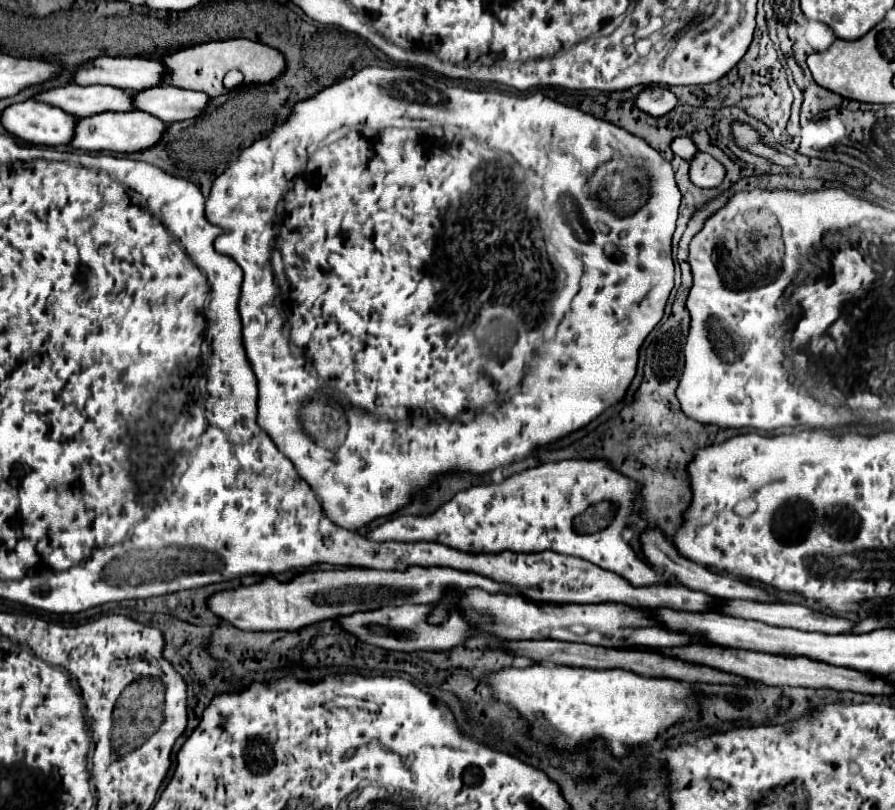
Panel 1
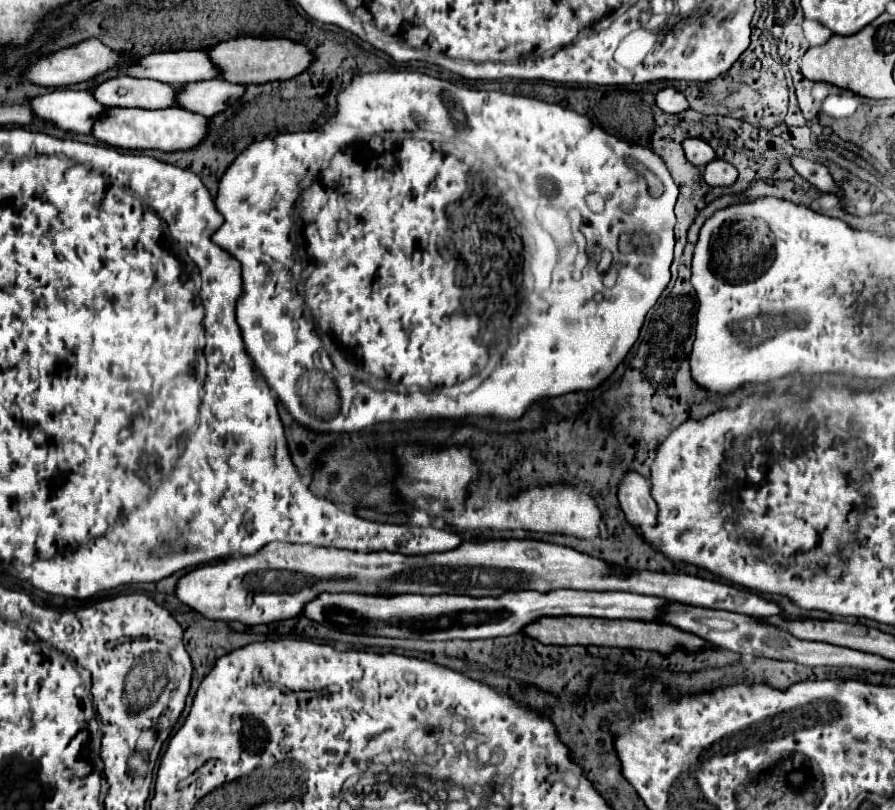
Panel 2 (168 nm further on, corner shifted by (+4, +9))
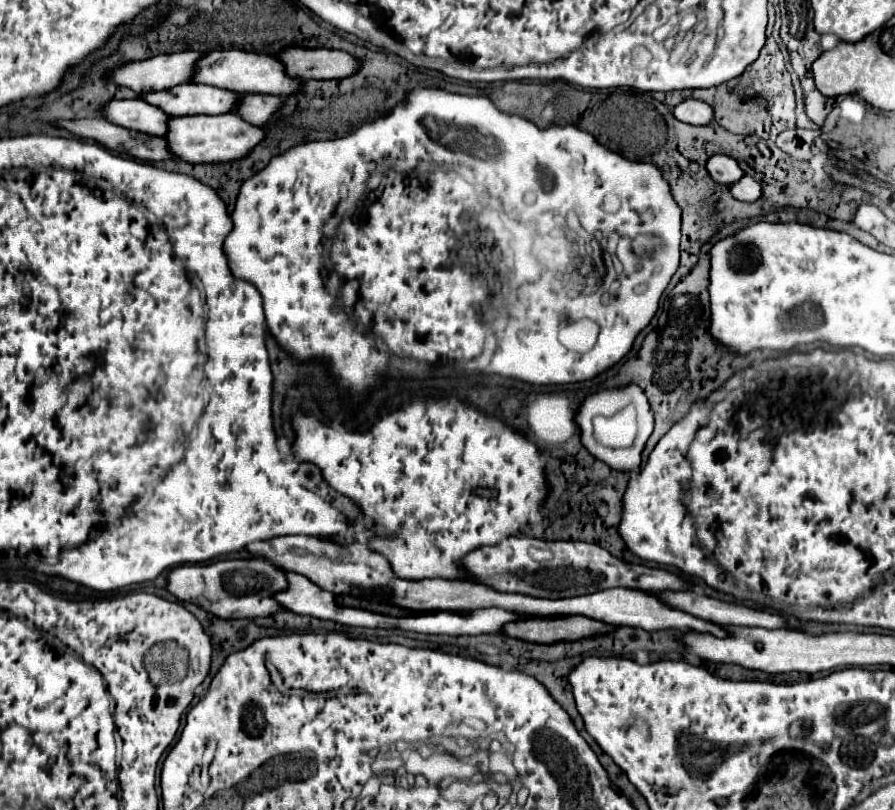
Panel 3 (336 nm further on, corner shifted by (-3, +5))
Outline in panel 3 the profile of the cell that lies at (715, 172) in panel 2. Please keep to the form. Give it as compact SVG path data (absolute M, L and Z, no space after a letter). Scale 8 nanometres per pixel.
M744 175L742 181L736 181L734 185L728 187L730 193L738 199L738 201L748 201L748 203L754 203L762 191L760 191L760 183L756 183L750 175Z

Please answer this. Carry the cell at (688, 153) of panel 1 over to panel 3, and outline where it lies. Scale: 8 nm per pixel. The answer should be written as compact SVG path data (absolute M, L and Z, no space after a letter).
M714 155L710 157L710 161L706 163L706 169L710 173L710 177L722 185L730 185L734 181L738 181L744 173L738 167L738 163L728 157L728 155Z

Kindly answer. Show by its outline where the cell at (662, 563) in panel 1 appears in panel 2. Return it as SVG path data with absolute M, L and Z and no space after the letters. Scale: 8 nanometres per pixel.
M625 471L623 473L623 479L619 483L619 503L621 503L621 509L627 517L627 521L635 529L639 529L643 525L655 525L655 513L657 513L655 501L653 501L651 491L649 491L649 481L641 473L637 473L637 471Z

